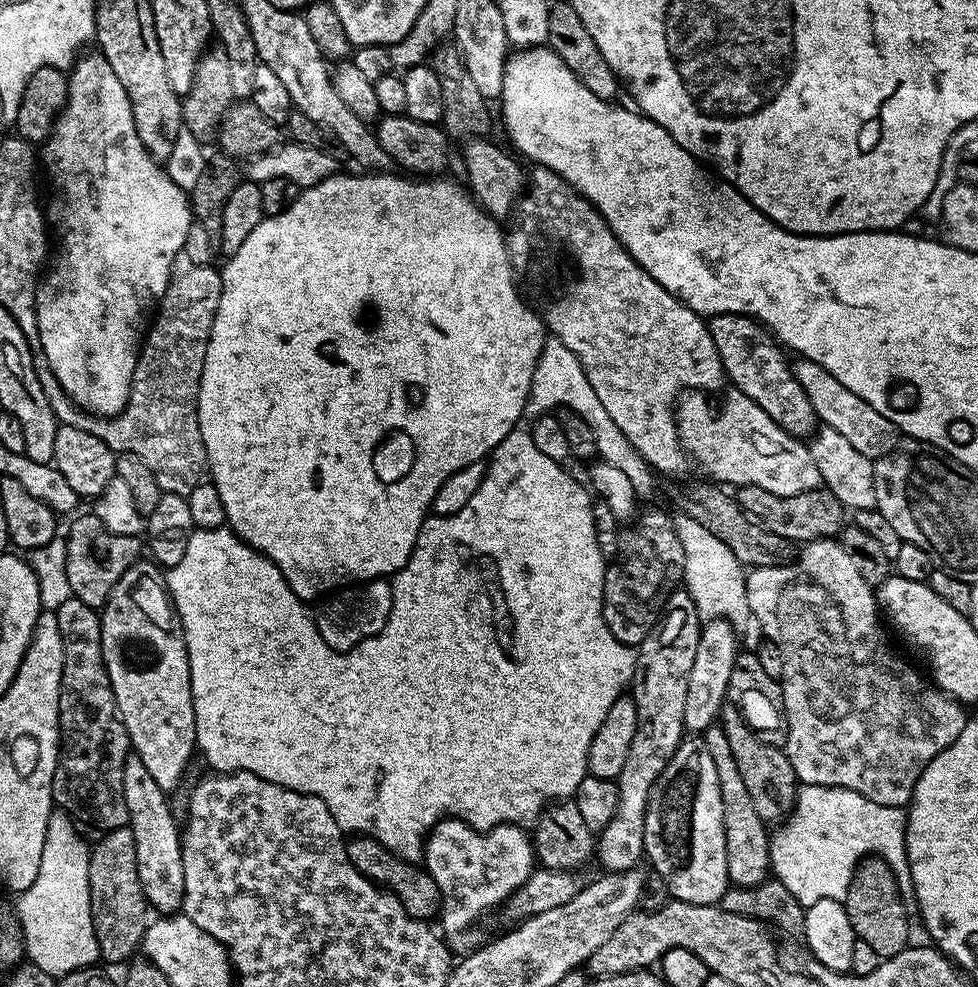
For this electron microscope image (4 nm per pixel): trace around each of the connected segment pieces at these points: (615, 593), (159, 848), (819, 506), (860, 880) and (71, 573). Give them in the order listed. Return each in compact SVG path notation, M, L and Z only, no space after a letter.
M656 508L643 512L638 516L640 524L623 529L620 551L604 569L604 621L618 642L633 646L641 644L652 627L660 623L669 596L684 579L682 542L675 532L673 517Z
M130 754L122 766L122 798L126 798L129 832L134 834L134 854L138 858L138 882L148 900L149 909L160 914L176 914L184 906L184 871L182 870L182 828L168 805L169 793L158 782L142 758Z
M742 484L739 485L734 497L752 520L764 525L774 534L793 542L827 540L835 537L846 524L844 505L840 504L838 498L834 498L834 494L823 486L802 494L779 496L770 494L770 490L762 490L762 486Z
M865 858L860 861L859 864L856 865L856 873L852 876L852 881L850 882L850 890L846 894L846 898L842 901L844 909L846 910L846 914L850 918L850 926L854 926L854 934L856 935L857 940L861 940L862 942L866 942L866 946L871 946L873 950L878 950L878 954L882 958L887 958L893 956L894 954L898 954L904 948L909 947L910 940L908 940L908 935L911 934L912 928L908 925L908 908L906 905L905 897L900 895L900 887L898 886L898 882L896 881L896 876L890 870L890 866L885 862L885 860L879 858Z
M94 514L77 515L66 533L66 575L70 582L72 596L86 602L86 606L97 610L103 609L110 598L110 590L126 574L130 565L135 564L142 556L142 540L140 536L119 536L106 526Z

